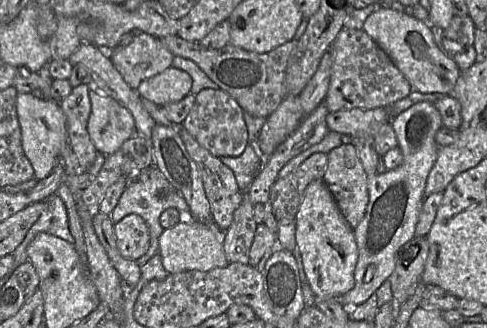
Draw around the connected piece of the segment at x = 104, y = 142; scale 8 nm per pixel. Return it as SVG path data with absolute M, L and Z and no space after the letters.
M90 84L89 99L91 112L87 130L96 150L104 155L111 155L118 151L122 144L136 135L137 130L130 112L115 99L97 91Z

